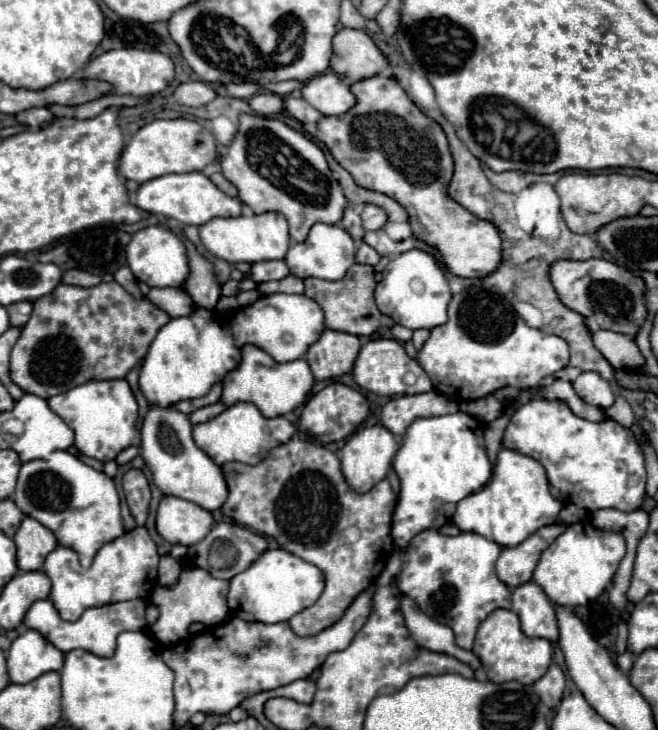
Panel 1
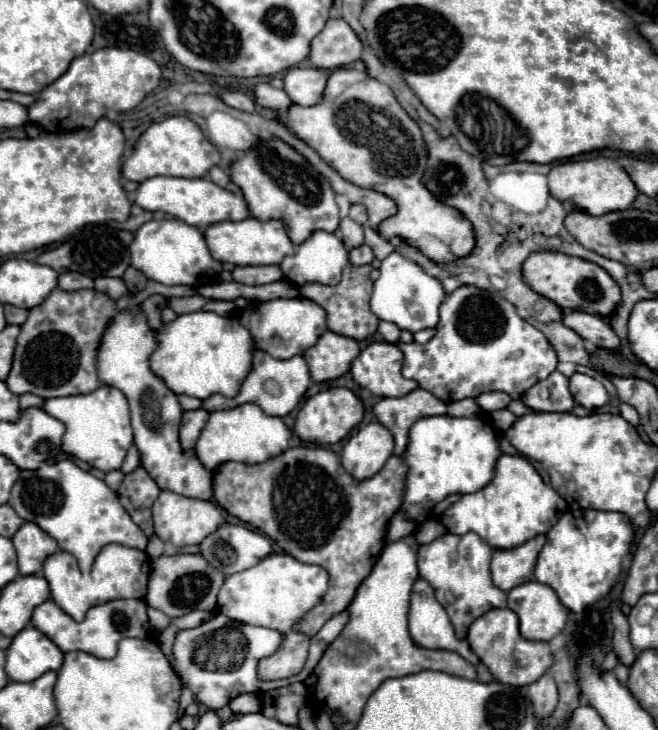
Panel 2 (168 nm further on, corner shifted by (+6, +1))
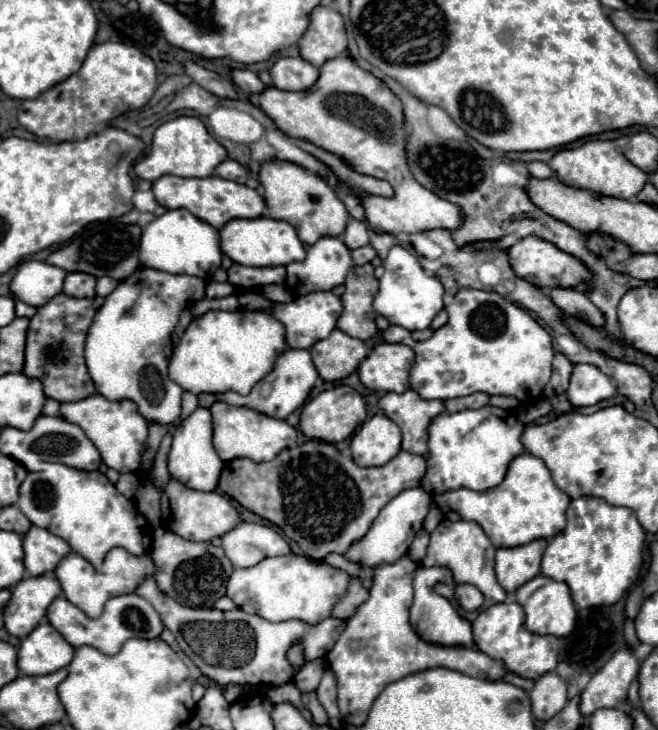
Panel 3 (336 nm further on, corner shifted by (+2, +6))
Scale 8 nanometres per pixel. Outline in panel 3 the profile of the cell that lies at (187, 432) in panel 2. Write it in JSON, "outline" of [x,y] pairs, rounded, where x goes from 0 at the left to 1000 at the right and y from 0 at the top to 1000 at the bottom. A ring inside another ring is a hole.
{"outline":[[[299,559],[284,575],[278,575],[266,586],[254,636],[260,655],[275,658],[275,663],[281,663],[284,668],[299,668],[309,674],[321,674],[330,668],[333,649],[342,633],[330,625],[324,614],[324,578],[321,578],[321,564],[315,559]]]}

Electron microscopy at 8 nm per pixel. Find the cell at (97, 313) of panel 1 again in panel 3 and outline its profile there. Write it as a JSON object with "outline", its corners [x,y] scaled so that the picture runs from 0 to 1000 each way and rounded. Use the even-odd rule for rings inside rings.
{"outline":[[[90,403],[78,414],[62,419],[56,430],[47,436],[41,452],[35,510],[44,518],[56,518],[65,523],[71,545],[81,545],[96,553],[96,551],[126,548],[129,542],[144,540],[144,529],[126,490],[126,471],[132,463],[132,452],[141,441],[141,433],[144,433],[141,411],[105,408],[99,403]]]}

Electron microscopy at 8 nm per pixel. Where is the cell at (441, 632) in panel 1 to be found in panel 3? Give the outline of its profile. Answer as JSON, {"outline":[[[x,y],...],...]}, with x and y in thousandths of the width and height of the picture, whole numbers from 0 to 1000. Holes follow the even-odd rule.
{"outline":[[[637,775],[631,784],[631,795],[628,795],[628,827],[625,827],[625,858],[631,860],[631,866],[637,868],[640,877],[655,879],[655,882],[670,882],[670,885],[719,885],[719,871],[716,871],[716,855],[710,849],[704,849],[695,836],[688,833],[688,827],[667,816],[658,808],[658,800],[664,797],[685,797],[688,789],[682,784],[682,778],[670,778],[670,775],[658,775],[658,778],[646,778]]]}

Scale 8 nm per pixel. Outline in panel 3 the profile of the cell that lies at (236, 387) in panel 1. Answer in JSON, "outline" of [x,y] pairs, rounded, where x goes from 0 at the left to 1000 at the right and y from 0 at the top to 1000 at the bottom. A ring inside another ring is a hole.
{"outline":[[[436,479],[433,485],[424,488],[418,504],[412,512],[406,512],[397,523],[391,523],[391,529],[381,534],[381,540],[375,542],[363,542],[360,537],[339,537],[339,540],[302,540],[302,553],[309,559],[318,559],[324,551],[345,551],[351,556],[369,556],[369,559],[384,559],[397,567],[433,575],[442,564],[448,564],[454,556],[460,556],[460,551],[467,548],[470,537],[476,534],[479,521],[485,518],[482,504],[473,496],[473,485],[470,479]]]}

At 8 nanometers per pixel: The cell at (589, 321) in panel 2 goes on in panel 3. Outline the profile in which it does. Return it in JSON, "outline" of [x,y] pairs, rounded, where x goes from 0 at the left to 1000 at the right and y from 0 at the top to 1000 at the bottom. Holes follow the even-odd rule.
{"outline":[[[837,395],[834,405],[853,427],[877,433],[898,447],[916,447],[919,444],[919,436],[910,427],[910,422],[886,400],[877,400],[874,395]]]}

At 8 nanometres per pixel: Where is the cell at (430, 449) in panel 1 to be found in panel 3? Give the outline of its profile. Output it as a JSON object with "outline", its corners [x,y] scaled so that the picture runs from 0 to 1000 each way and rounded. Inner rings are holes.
{"outline":[[[737,556],[728,562],[701,562],[691,567],[667,567],[652,584],[652,627],[649,649],[640,666],[652,677],[713,668],[713,671],[743,671],[767,655],[774,633],[798,619],[792,608],[792,595],[798,581],[786,578],[786,567]]]}

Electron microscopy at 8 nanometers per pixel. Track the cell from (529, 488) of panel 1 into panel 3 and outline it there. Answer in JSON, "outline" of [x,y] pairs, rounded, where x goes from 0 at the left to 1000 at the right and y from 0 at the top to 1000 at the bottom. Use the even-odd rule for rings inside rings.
{"outline":[[[792,622],[780,627],[771,652],[758,666],[734,677],[722,677],[707,668],[679,671],[661,677],[658,688],[670,696],[679,712],[725,715],[737,726],[743,740],[755,751],[761,751],[761,748],[804,745],[804,740],[837,737],[847,729],[853,729],[859,723],[859,699],[868,682],[840,663],[837,647],[828,641],[825,630],[816,630],[807,622]]]}

